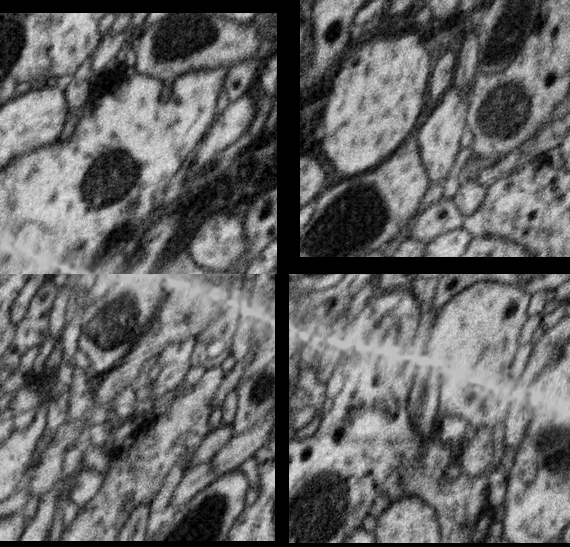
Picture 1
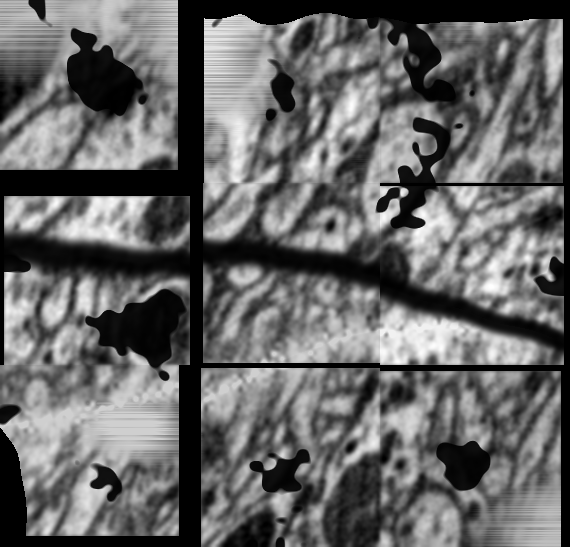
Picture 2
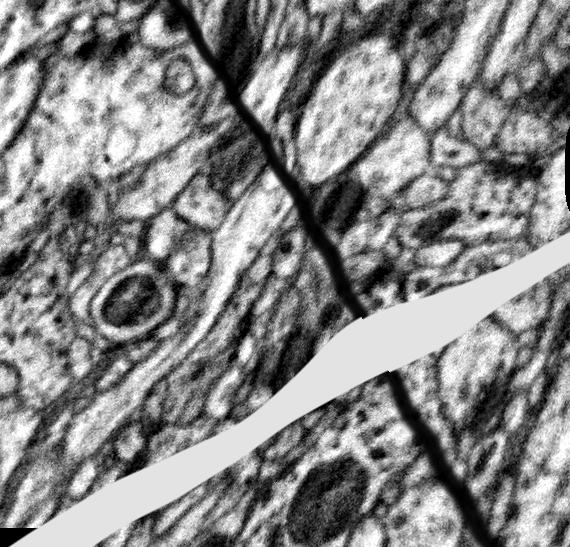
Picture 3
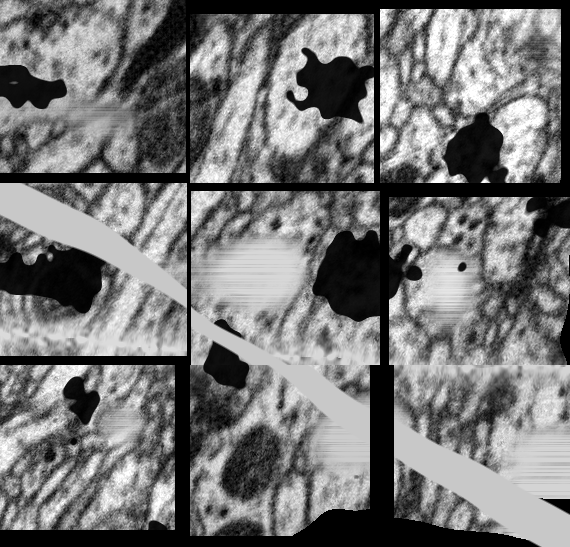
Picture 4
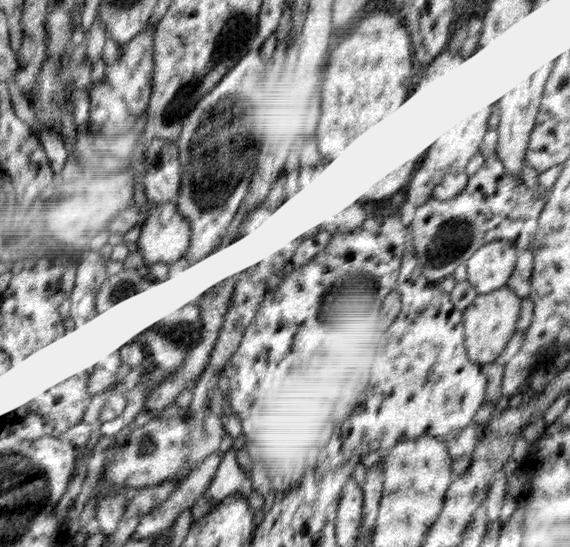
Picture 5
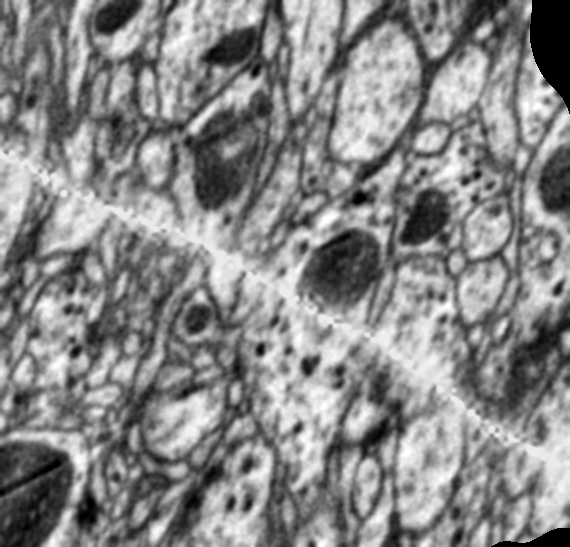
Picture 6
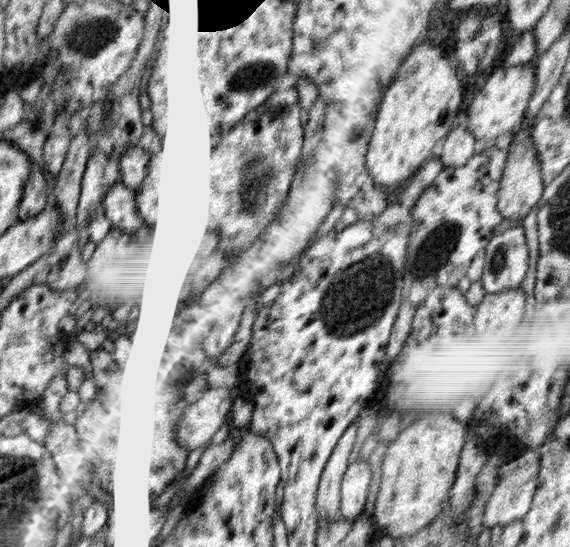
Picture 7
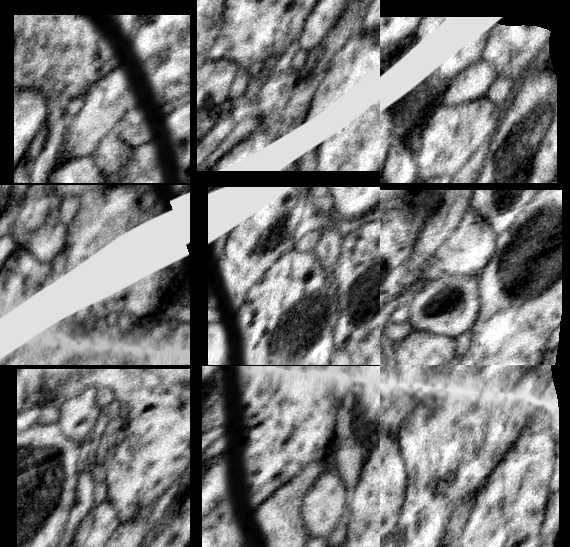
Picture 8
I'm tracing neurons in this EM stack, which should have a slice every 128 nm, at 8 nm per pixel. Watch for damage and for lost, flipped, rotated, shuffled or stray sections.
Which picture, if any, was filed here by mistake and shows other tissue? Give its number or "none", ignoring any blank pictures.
none

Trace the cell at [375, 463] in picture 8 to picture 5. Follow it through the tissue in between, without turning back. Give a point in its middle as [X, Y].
[415, 472]

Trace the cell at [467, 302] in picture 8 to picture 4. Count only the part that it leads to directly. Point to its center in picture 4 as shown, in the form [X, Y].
[422, 227]

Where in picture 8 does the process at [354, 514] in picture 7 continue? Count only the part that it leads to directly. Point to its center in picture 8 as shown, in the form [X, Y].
[327, 505]

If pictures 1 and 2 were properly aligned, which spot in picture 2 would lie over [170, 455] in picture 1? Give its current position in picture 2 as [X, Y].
[225, 464]

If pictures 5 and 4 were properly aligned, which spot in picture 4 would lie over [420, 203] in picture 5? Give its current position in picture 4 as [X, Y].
[347, 158]

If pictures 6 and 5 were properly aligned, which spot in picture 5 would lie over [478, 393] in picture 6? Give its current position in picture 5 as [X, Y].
[484, 422]

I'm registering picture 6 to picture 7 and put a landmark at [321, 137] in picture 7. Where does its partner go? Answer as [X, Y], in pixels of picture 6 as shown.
[291, 103]

